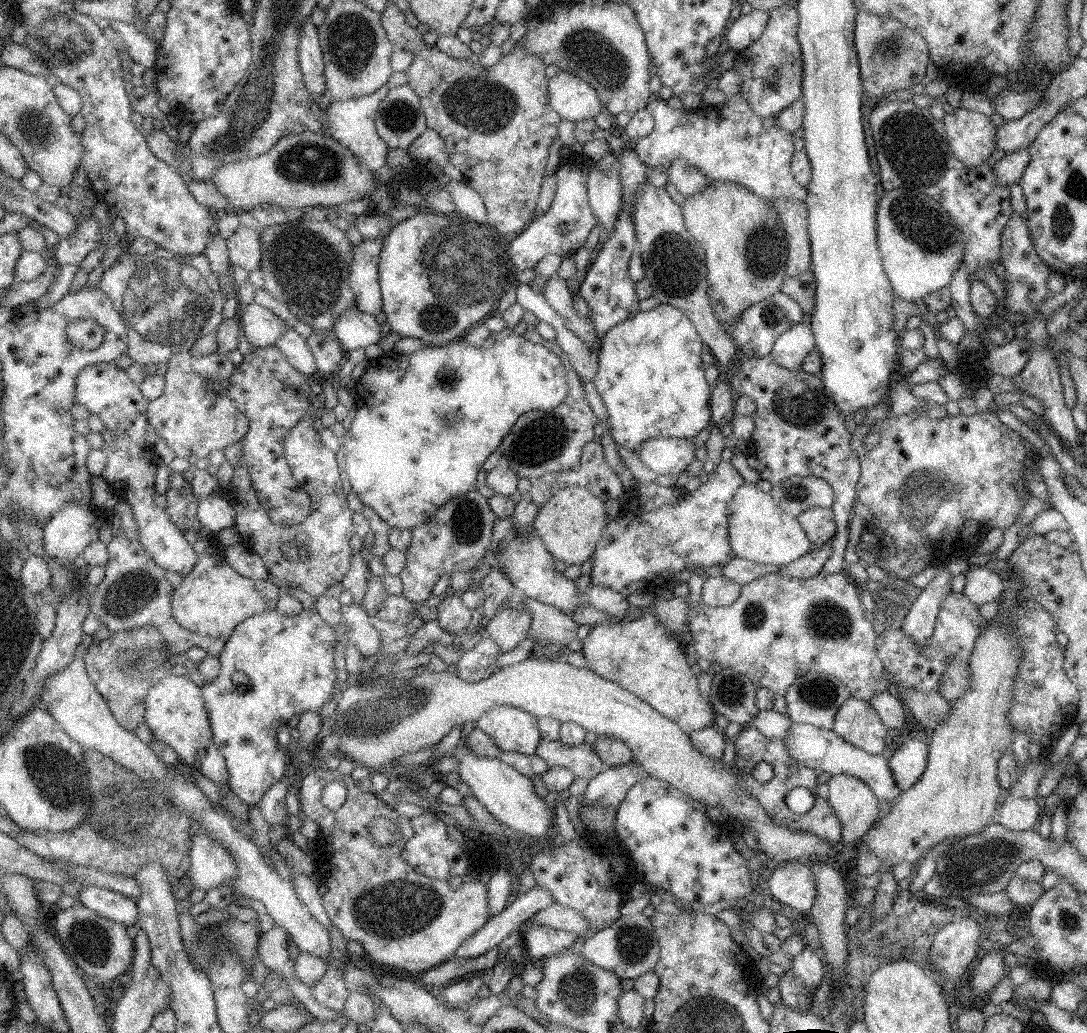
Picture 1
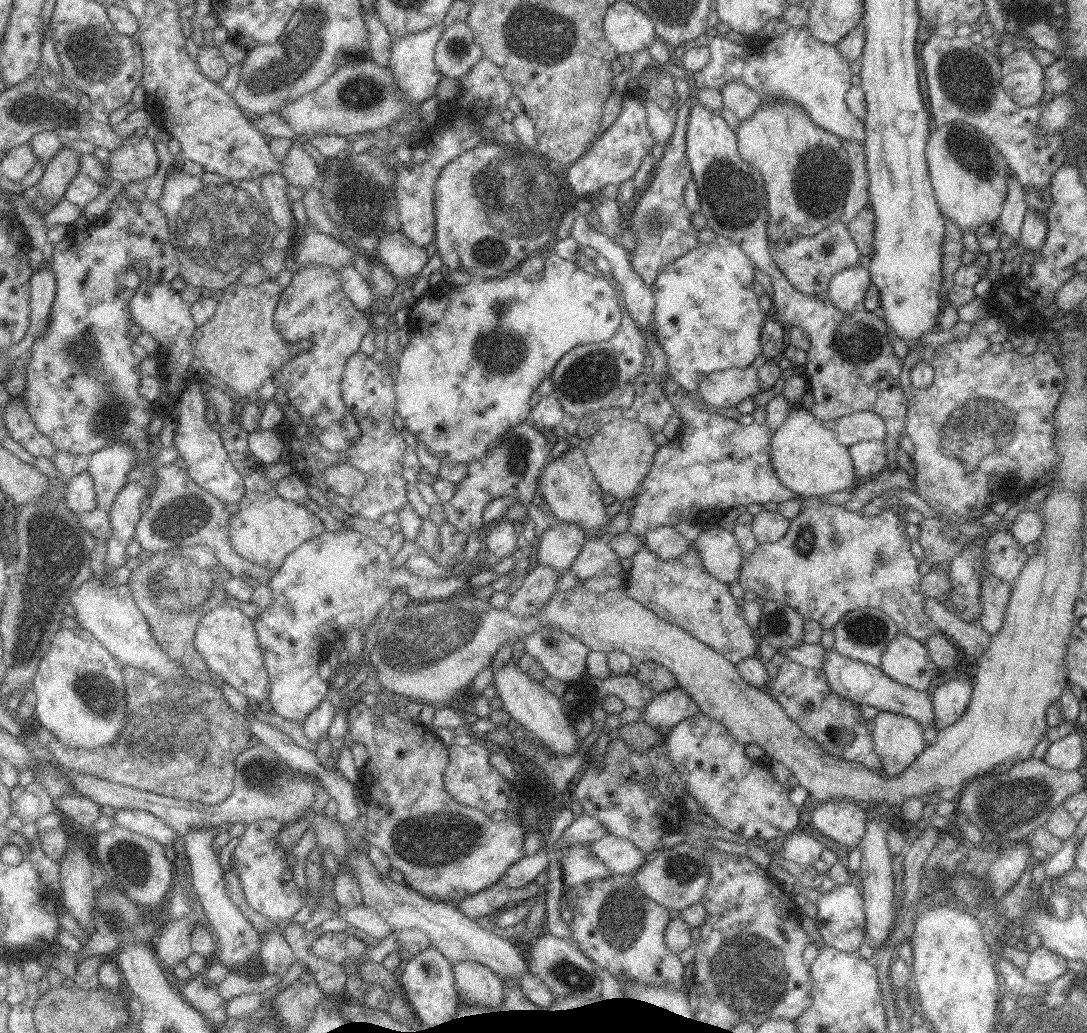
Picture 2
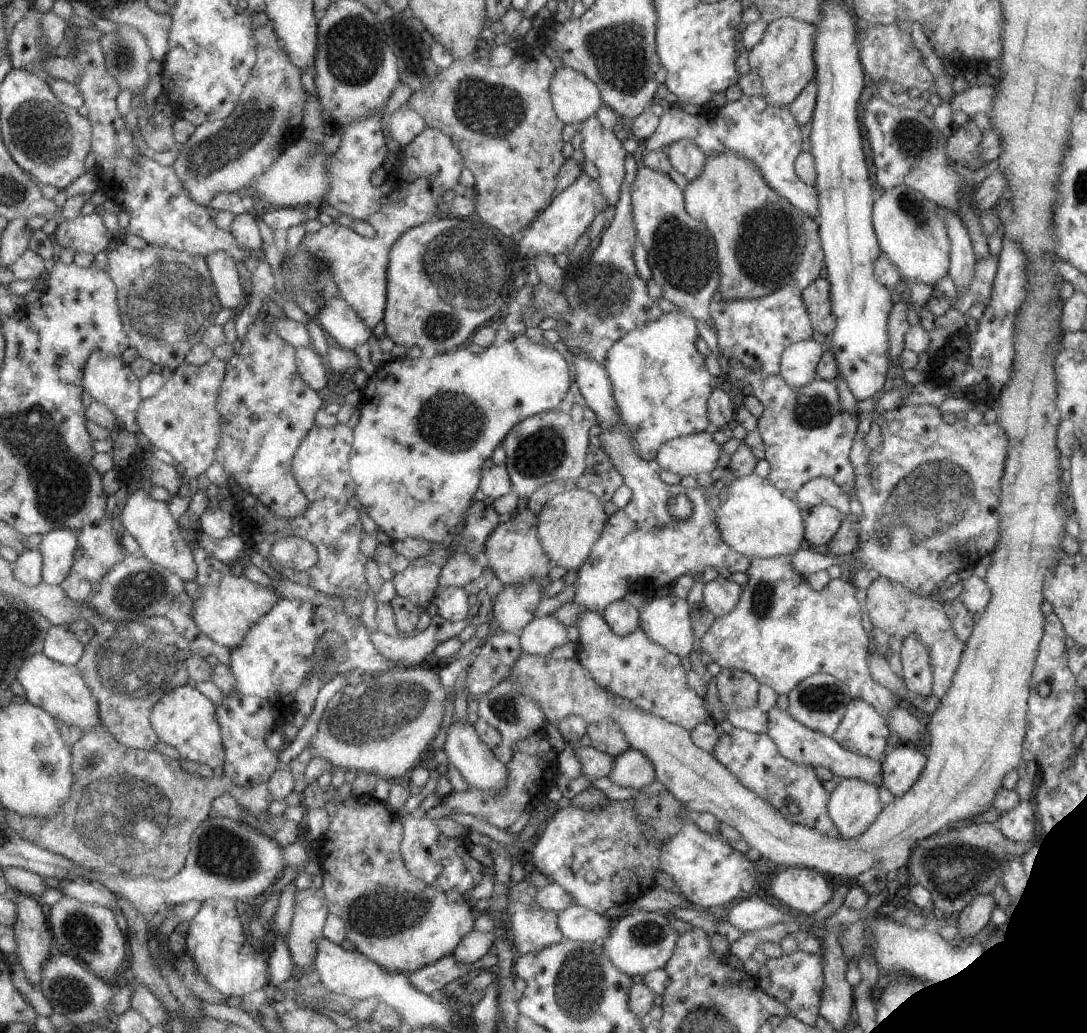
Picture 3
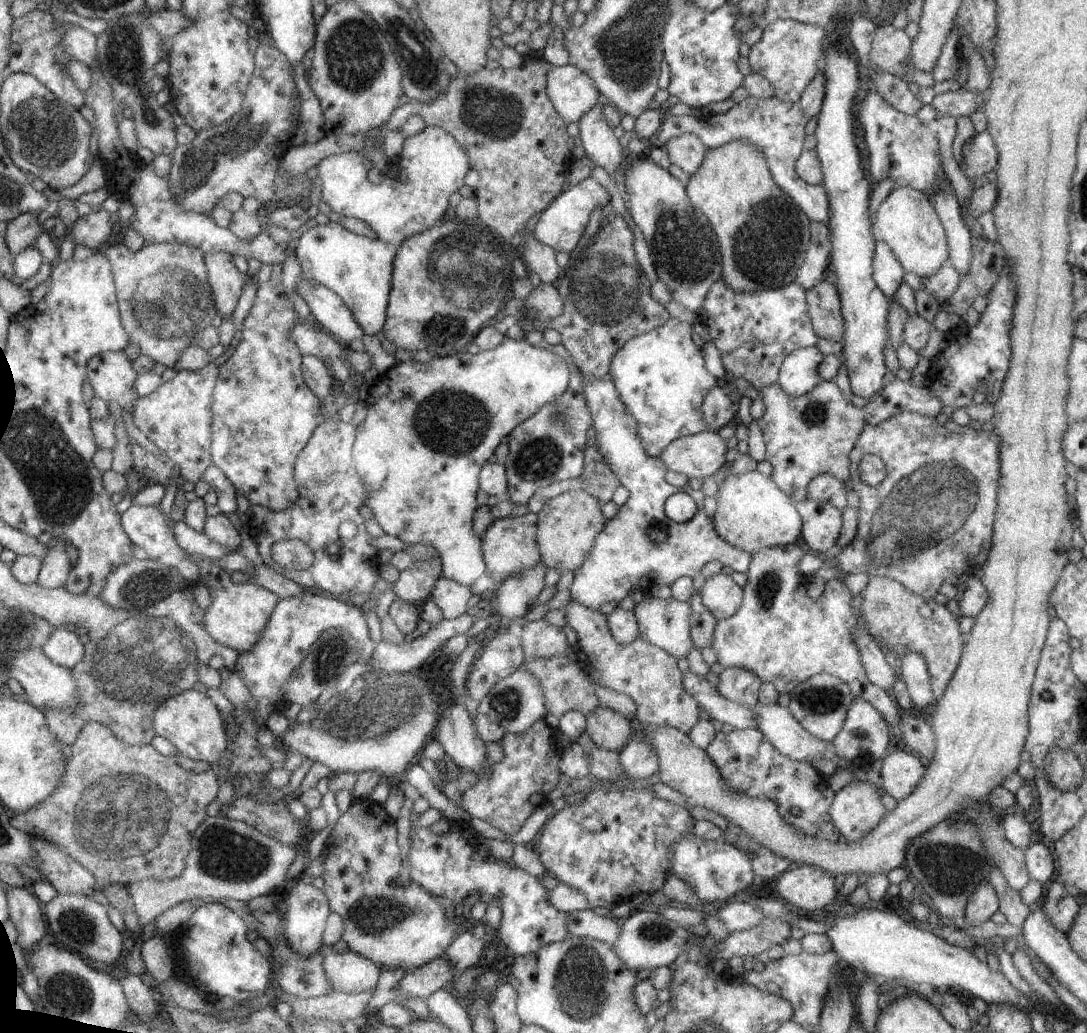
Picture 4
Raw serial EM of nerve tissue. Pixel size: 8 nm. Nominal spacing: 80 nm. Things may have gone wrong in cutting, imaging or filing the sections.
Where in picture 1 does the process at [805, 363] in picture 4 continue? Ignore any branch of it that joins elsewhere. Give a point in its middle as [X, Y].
[790, 350]

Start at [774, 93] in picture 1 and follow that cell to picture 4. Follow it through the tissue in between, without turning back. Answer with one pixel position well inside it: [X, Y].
[790, 54]

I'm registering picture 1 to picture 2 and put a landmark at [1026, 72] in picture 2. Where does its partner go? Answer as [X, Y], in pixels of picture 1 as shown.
[972, 136]

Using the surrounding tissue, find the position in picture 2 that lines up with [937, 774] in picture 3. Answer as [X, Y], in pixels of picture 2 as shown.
[982, 710]

